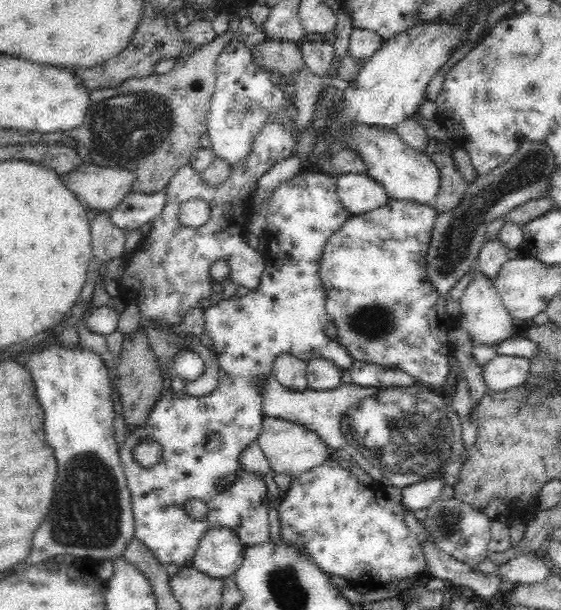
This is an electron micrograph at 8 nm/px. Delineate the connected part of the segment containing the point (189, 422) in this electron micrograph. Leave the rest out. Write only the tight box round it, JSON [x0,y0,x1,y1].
[119,172,354,567]

